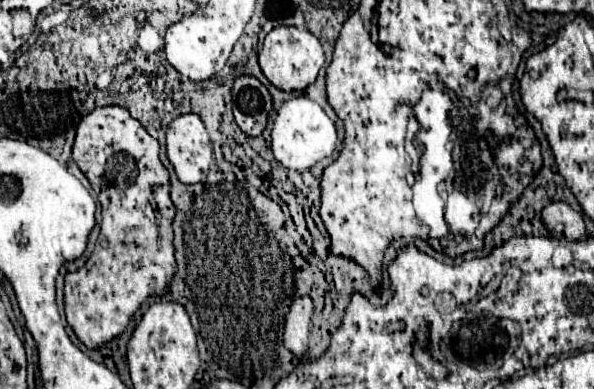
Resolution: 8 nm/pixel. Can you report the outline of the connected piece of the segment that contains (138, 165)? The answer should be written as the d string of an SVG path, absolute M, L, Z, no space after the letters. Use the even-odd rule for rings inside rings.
M118 105L94 109L86 115L76 131L76 141L72 147L72 157L80 171L88 177L92 189L102 205L102 233L88 261L92 273L68 273L64 285L64 305L68 325L74 329L76 337L88 347L96 349L108 343L112 337L120 335L130 317L138 311L140 303L148 295L160 295L174 275L174 247L172 247L172 217L176 213L170 203L170 177L158 157L158 141L148 135L148 131L130 117L130 113Z

